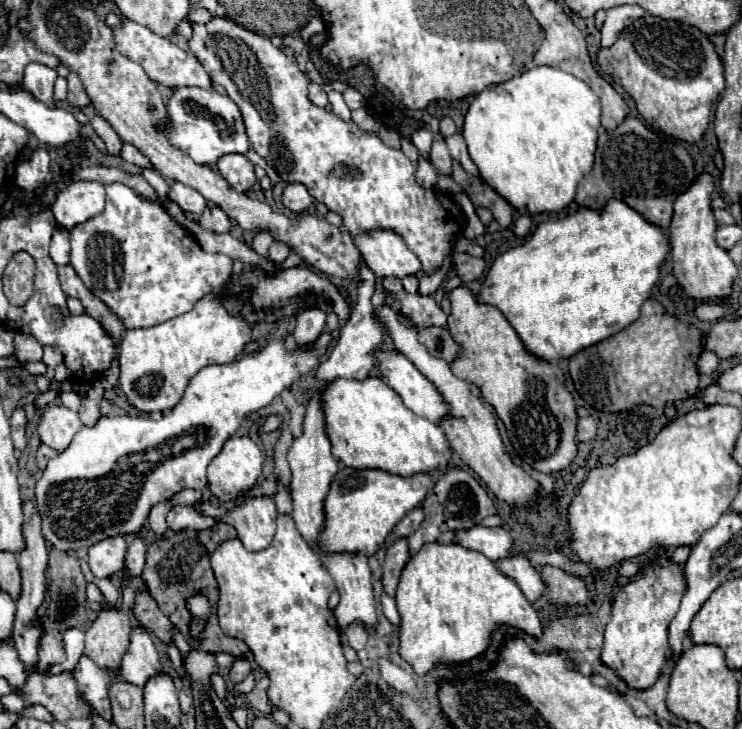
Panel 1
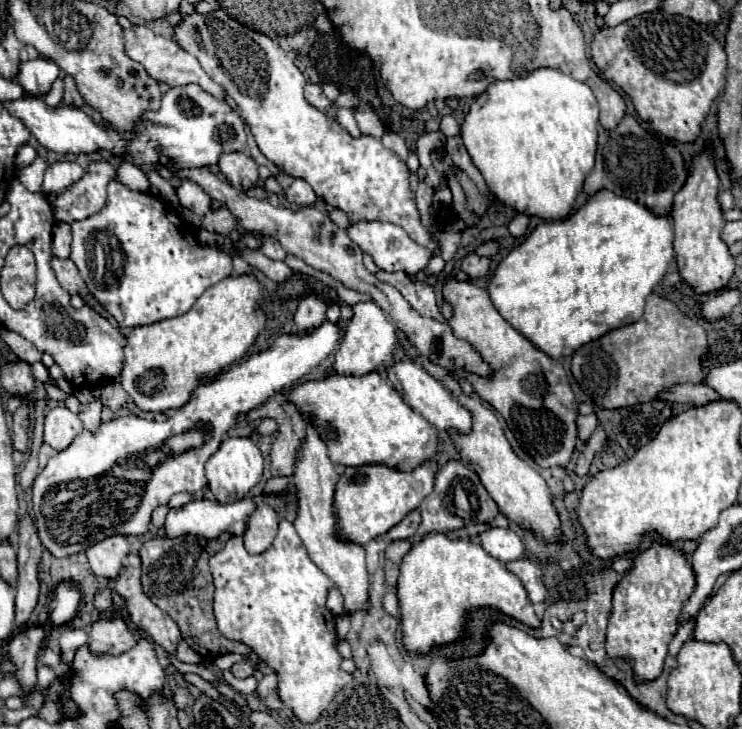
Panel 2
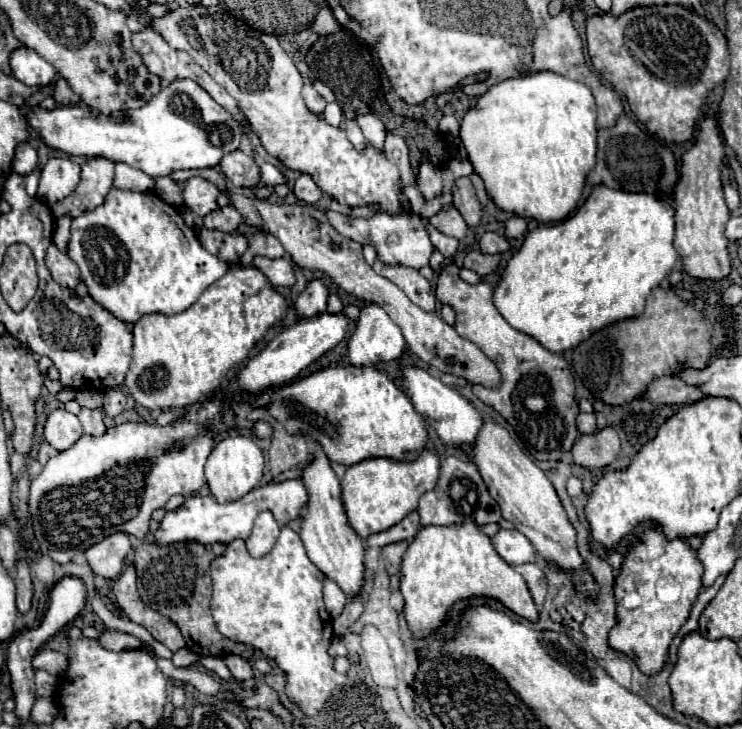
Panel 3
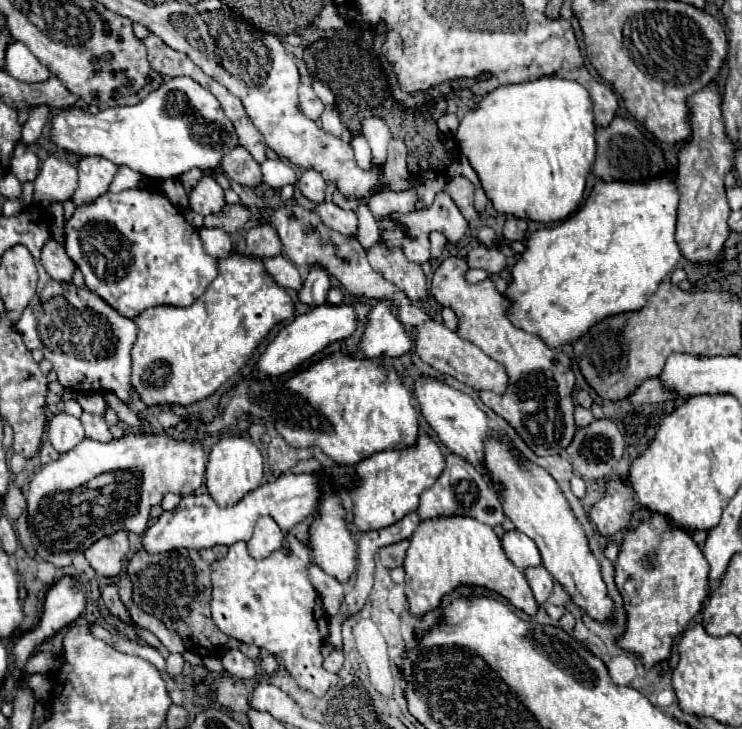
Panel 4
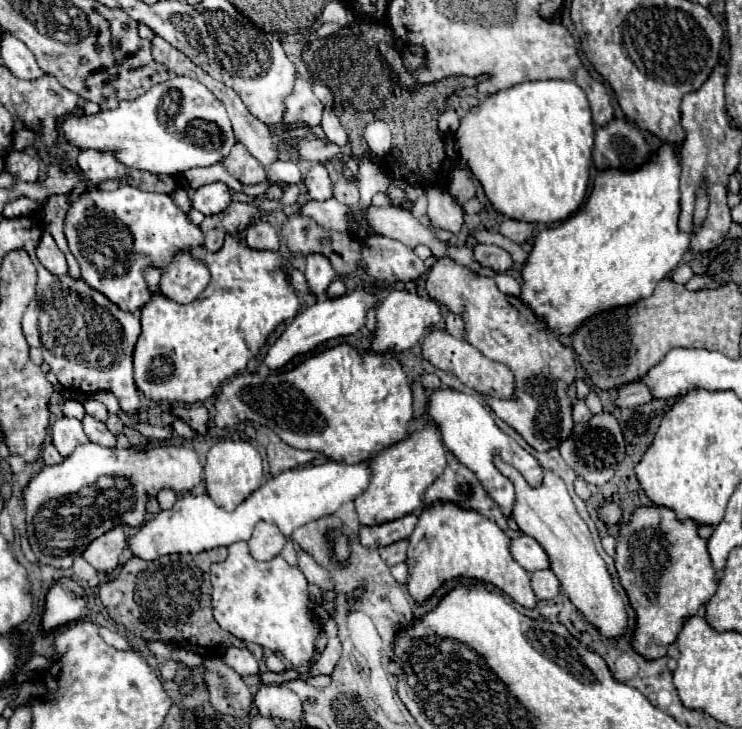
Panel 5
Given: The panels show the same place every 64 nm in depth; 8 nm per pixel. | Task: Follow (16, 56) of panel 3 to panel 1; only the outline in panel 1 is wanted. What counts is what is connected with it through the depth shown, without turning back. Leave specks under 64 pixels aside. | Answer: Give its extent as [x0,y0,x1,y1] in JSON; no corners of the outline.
[22,64,58,106]

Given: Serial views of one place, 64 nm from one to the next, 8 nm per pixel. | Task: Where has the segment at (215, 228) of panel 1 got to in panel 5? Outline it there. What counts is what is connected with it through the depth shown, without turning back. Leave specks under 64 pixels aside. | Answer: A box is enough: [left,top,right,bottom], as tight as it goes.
[200,202,258,234]

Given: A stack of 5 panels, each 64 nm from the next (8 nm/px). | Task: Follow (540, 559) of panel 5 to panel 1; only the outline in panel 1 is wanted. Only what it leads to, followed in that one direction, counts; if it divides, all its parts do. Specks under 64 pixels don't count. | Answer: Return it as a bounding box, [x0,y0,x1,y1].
[456,526,514,560]

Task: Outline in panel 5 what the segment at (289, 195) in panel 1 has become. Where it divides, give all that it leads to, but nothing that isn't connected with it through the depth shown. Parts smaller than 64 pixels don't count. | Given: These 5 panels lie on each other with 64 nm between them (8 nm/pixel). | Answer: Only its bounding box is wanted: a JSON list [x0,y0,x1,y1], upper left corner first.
[304,164,332,200]

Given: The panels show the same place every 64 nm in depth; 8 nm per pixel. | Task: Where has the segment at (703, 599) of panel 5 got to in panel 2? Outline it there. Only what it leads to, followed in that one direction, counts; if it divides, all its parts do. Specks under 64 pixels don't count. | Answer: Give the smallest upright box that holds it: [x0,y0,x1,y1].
[606,542,696,680]

